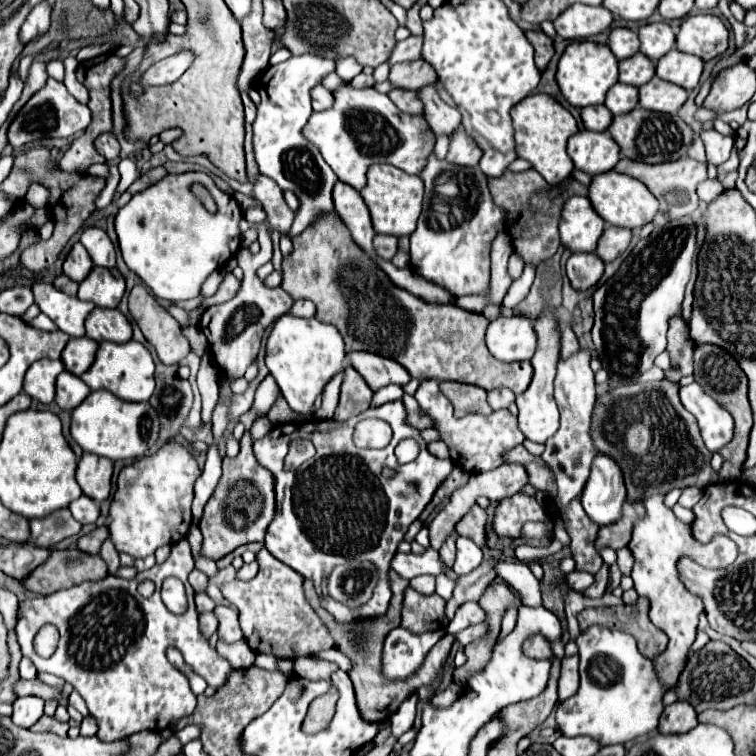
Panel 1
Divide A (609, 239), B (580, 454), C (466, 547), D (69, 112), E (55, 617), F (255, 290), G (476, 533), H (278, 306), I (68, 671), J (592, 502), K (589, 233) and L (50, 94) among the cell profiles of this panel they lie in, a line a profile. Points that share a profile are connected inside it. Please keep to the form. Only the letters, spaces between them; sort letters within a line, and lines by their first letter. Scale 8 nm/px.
A
B
C
D L
E I
F H
G
J
K

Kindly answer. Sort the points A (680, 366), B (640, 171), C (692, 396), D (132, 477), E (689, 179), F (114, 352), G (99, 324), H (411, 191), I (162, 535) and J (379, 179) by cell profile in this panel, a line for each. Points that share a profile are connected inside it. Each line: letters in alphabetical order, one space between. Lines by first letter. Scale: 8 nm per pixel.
A
B E
C
D I
F
G
H J

